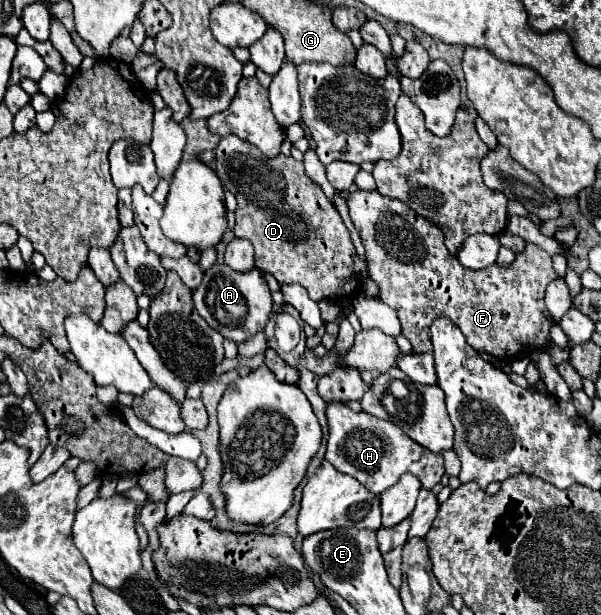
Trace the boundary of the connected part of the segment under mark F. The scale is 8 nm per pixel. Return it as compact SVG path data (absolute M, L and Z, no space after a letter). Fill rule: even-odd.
M356 190L348 198L348 208L350 218L356 230L360 232L360 238L366 248L368 272L372 280L380 286L382 302L386 302L398 312L398 318L402 322L402 334L412 342L412 350L416 354L430 352L428 332L436 316L452 318L452 322L460 326L462 334L474 350L486 352L500 360L512 360L518 356L518 352L532 354L534 350L540 352L548 348L550 326L554 324L554 320L546 310L544 290L552 280L558 278L548 252L538 248L536 244L526 244L526 248L516 256L514 264L508 268L492 264L490 268L468 270L446 250L442 230L434 222L412 212L404 202L382 196L378 190Z

